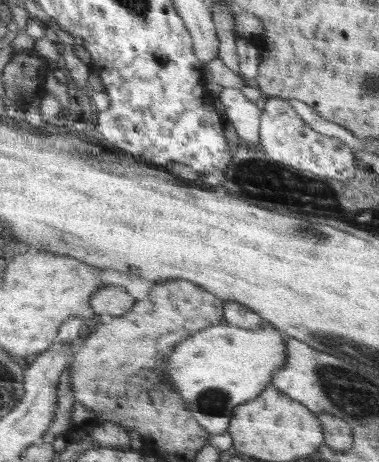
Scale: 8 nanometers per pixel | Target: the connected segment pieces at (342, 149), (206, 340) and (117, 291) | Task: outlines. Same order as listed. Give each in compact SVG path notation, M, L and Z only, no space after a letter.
M270 97L265 103L264 110L261 110L260 145L270 159L346 185L353 176L359 175L358 168L362 164L344 141L314 131L295 112L287 99Z
M264 320L260 328L240 328L220 323L197 332L169 356L167 378L189 404L189 409L212 435L228 432L235 409L256 399L272 384L276 372L288 362L286 339Z
M106 285L94 294L92 305L98 314L108 319L127 315L138 301L124 286Z

